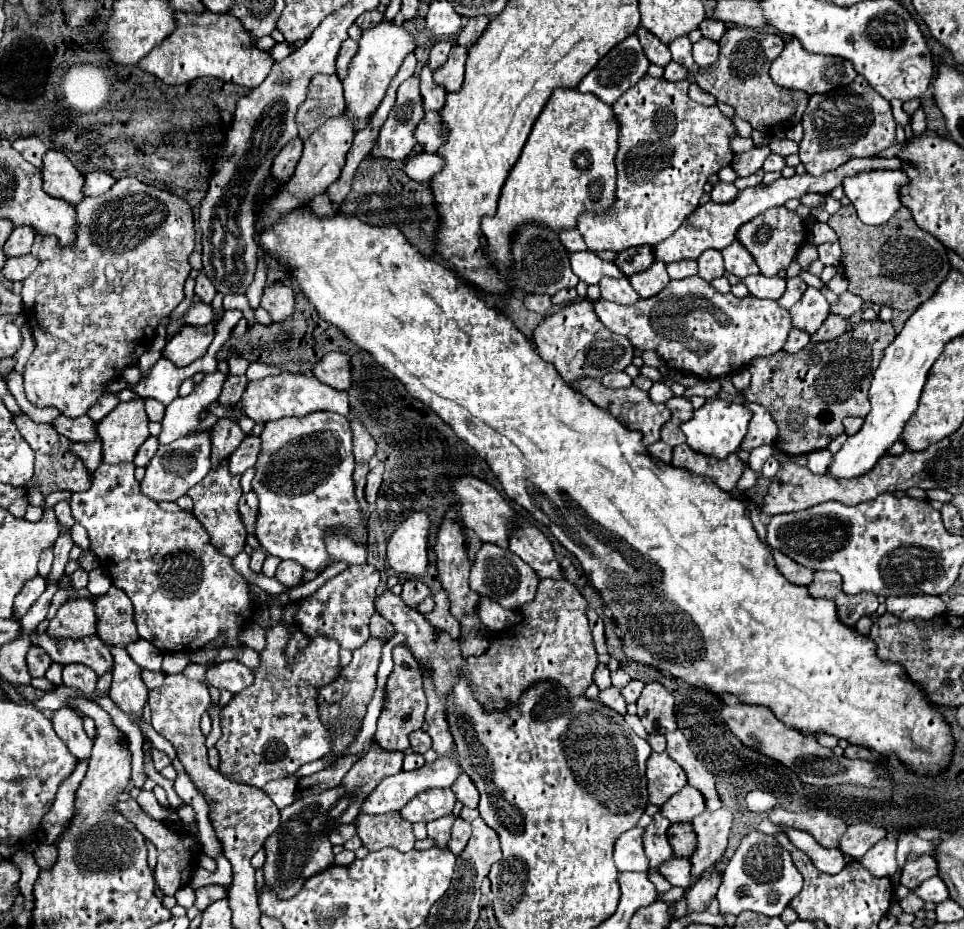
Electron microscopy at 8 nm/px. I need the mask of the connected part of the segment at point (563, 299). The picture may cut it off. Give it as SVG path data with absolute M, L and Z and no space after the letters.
M564 288L564 290L558 290L558 292L552 296L552 304L562 306L562 304L568 304L568 302L574 302L576 298L578 298L578 294L576 294L574 288Z

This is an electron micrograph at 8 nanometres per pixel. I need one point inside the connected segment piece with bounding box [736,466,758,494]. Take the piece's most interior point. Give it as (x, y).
(748, 479)

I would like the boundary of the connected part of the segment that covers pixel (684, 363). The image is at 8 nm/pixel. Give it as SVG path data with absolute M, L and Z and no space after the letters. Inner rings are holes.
M700 276L670 280L666 284L666 290L658 292L654 298L638 300L634 306L612 304L612 302L606 302L600 298L594 304L594 310L600 318L600 322L608 330L626 336L634 348L654 350L666 360L668 368L678 368L678 370L686 368L686 370L696 372L702 378L716 378L716 376L734 374L736 370L740 370L742 366L746 366L754 358L776 354L778 350L782 350L782 346L786 344L786 338L792 330L790 310L782 308L776 300L762 300L762 298L756 298L752 294L748 294L744 298L736 298L732 292L720 294ZM690 344L698 344L696 346L698 350L692 350Z

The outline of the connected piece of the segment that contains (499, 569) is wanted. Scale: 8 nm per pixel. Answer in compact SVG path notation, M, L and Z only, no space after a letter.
M482 544L470 572L470 588L480 596L498 602L506 610L516 610L522 604L534 600L538 582L540 582L538 574L522 558L518 558L510 550L500 548L496 544Z

